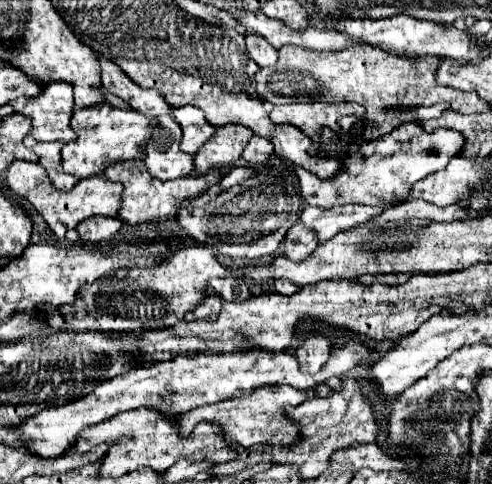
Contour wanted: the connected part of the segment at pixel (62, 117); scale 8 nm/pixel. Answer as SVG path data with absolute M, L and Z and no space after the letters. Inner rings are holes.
M49 83L39 97L15 99L11 103L17 113L31 117L31 135L37 141L71 141L75 131L71 129L71 115L75 111L71 83Z

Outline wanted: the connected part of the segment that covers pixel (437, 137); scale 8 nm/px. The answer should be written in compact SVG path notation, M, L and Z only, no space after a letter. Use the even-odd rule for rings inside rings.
M405 123L391 131L381 139L373 139L371 143L363 143L345 159L345 171L337 177L321 181L317 175L301 169L290 160L279 156L290 170L295 171L299 179L299 189L307 205L315 205L321 209L333 209L337 205L361 203L361 205L383 205L383 201L391 199L407 199L413 183L425 179L427 175L441 171L447 163L459 155L463 147L463 135L451 129L439 129L427 133L419 123Z

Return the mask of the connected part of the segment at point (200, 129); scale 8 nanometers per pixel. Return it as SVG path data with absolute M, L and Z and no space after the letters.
M185 105L177 107L173 111L175 121L181 125L183 139L181 139L181 151L189 155L197 155L197 151L203 147L203 143L215 133L215 127L205 121L205 115L201 109Z

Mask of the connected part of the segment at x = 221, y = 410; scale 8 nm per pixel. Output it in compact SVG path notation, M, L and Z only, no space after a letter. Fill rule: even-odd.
M265 385L253 390L245 397L219 401L215 405L203 405L203 407L183 413L183 435L181 437L187 437L197 423L213 421L213 423L225 425L223 435L227 435L225 437L227 441L231 439L233 443L239 443L245 449L251 449L257 443L291 445L291 443L295 443L295 435L299 435L299 431L295 431L295 423L287 423L287 417L283 415L283 411L285 411L286 405L297 406L306 399L305 391L299 391L289 385ZM271 399L275 399L275 401L271 401Z

